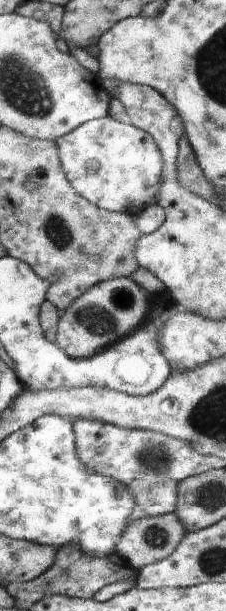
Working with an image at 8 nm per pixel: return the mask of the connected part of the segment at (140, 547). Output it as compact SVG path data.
M175 513L143 517L125 526L124 532L117 542L116 553L125 558L129 565L138 571L146 565L167 559L183 541L186 533L183 523L177 519Z

